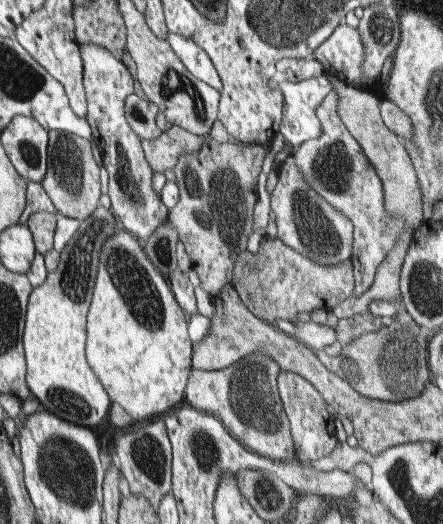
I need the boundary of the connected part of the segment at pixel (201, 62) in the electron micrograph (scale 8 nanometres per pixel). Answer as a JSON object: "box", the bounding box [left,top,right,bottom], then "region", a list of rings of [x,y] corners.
{"box":[167,31,223,91],"region":[[[168,31],[167,40],[170,47],[172,47],[172,51],[182,60],[186,69],[194,77],[221,91],[223,83],[208,54],[194,43],[194,41],[186,39],[182,35]]]}

